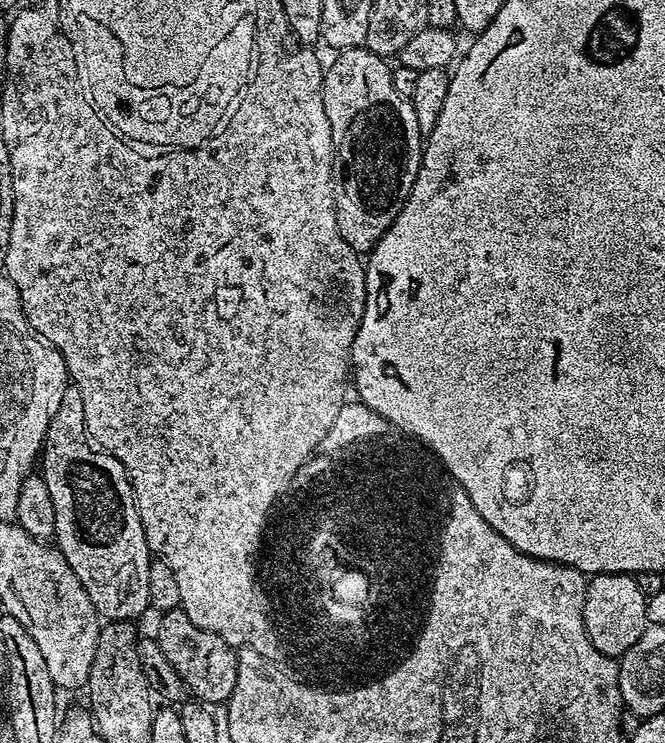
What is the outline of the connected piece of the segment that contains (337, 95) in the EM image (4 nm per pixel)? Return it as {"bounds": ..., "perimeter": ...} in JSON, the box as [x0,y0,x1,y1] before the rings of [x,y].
{"bounds":[322,46,422,254],"perimeter":[[[363,46],[343,49],[337,56],[340,57],[332,65],[327,65],[322,90],[326,118],[332,127],[332,193],[336,195],[336,221],[338,234],[346,238],[346,246],[367,254],[380,241],[382,234],[390,230],[406,198],[410,198],[410,190],[420,169],[422,137],[418,118],[414,118],[412,101],[394,90],[392,68],[385,57]]]}

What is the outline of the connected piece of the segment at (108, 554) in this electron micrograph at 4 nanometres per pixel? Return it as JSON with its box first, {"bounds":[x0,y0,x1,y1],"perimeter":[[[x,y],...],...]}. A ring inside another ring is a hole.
{"bounds":[42,386,154,622],"perimeter":[[[74,386],[65,390],[62,406],[58,406],[58,414],[54,414],[50,422],[42,449],[42,464],[43,460],[42,475],[56,511],[55,547],[66,558],[70,570],[74,570],[78,582],[82,582],[90,602],[96,608],[97,617],[108,622],[135,621],[135,616],[142,615],[150,608],[150,566],[154,554],[148,549],[130,478],[118,458],[92,443],[86,430],[82,398]]]}

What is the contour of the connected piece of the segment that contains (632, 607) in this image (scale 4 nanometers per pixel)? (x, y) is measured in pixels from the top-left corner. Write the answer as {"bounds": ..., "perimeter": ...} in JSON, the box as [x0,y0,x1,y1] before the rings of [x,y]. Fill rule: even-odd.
{"bounds":[580,572,646,658],"perimeter":[[[601,572],[584,585],[584,604],[580,607],[584,633],[594,651],[601,657],[619,658],[644,631],[644,602],[646,597],[632,585],[633,577],[623,572]]]}

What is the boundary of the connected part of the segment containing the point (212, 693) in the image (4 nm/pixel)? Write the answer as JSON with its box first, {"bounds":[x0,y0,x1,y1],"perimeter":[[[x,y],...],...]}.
{"bounds":[154,607,238,706],"perimeter":[[[178,607],[163,613],[159,617],[160,625],[154,632],[154,638],[170,666],[182,678],[189,693],[199,703],[209,706],[220,706],[234,694],[234,686],[238,682],[238,653],[218,634],[206,630],[202,626],[194,626],[190,618]]]}

